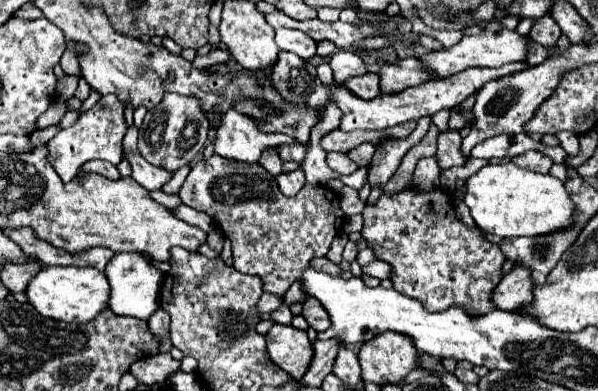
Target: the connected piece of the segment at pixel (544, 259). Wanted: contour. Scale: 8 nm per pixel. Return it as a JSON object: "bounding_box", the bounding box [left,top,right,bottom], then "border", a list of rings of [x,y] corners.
{"bounding_box":[500,228,582,284],"border":[[[570,228],[564,232],[554,232],[546,236],[530,236],[518,240],[504,240],[500,244],[504,256],[516,264],[526,264],[532,268],[532,280],[544,284],[550,270],[556,266],[566,248],[576,240],[582,228]]]}

